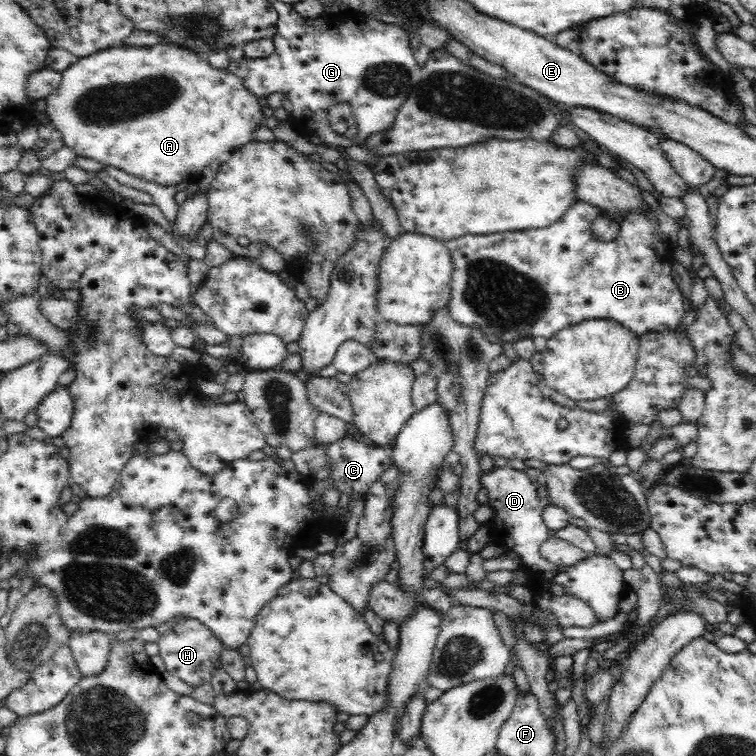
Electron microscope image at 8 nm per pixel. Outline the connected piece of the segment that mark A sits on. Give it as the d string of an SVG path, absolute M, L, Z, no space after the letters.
M159 43L154 44L154 46L122 46L117 44L115 47L111 46L90 56L78 58L75 63L62 71L60 88L47 96L45 100L47 105L45 113L50 118L50 122L62 132L65 146L74 150L78 156L92 158L92 160L102 162L110 168L122 170L130 176L137 176L147 180L147 182L154 182L161 186L173 186L184 180L193 182L199 179L204 168L211 162L223 161L232 152L240 150L244 144L253 142L254 132L262 126L262 122L266 119L262 107L258 103L259 97L246 87L244 79L234 75L226 68L212 67L207 60L200 57L196 52L192 52L188 48L181 48L176 44Z

